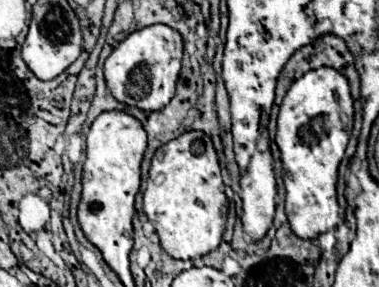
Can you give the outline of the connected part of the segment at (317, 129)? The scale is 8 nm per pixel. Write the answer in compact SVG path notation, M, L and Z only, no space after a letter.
M320 67L296 79L280 105L276 145L284 169L286 217L300 239L316 239L344 223L344 209L336 199L336 177L352 131L352 103L348 79L332 67Z

